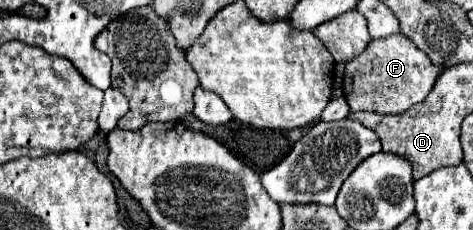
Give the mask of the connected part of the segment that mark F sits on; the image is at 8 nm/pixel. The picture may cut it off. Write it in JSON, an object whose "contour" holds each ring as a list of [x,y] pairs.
{"contour":[[[401,34],[387,38],[373,38],[367,48],[345,64],[343,92],[351,112],[377,112],[377,114],[401,114],[411,106],[425,100],[431,92],[441,68]]]}

